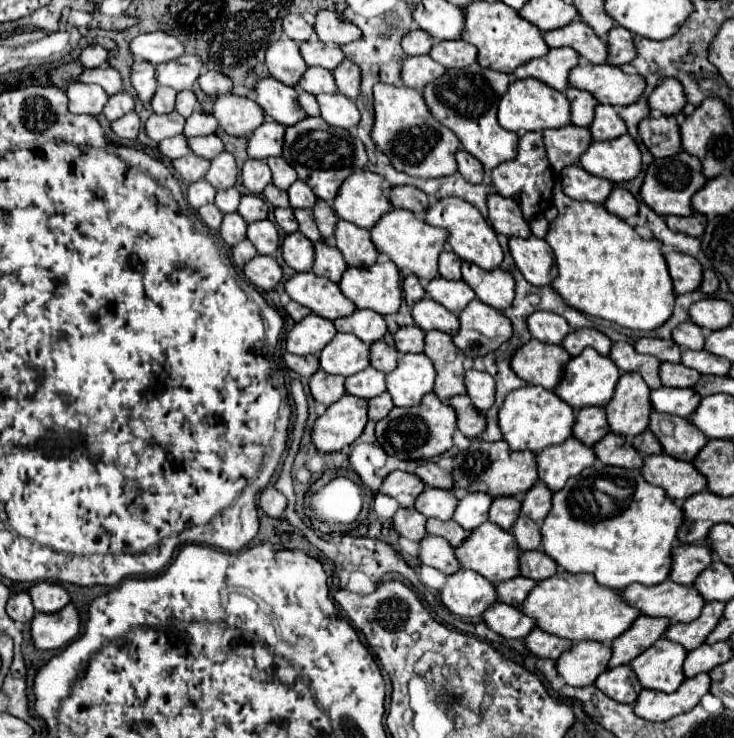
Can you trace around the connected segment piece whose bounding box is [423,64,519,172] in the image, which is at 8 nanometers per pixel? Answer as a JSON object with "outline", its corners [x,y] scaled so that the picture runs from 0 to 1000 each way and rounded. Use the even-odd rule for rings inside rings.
{"outline":[[[642,87],[628,95],[609,95],[598,108],[576,122],[587,154],[623,182],[631,201],[650,217],[655,217],[663,233],[669,233],[683,220],[704,211],[707,184],[683,173],[677,165],[677,141],[683,127],[691,125],[691,114],[696,114],[696,106],[691,100],[655,92],[653,87]]]}

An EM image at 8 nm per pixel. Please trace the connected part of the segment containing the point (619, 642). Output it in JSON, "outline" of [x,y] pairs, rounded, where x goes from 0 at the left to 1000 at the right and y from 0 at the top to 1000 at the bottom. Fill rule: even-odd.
{"outline":[[[871,835],[868,843],[832,873],[835,889],[832,889],[832,900],[830,902],[854,900],[865,889],[871,889],[873,883],[887,878],[906,859],[911,846],[914,843],[909,837]]]}

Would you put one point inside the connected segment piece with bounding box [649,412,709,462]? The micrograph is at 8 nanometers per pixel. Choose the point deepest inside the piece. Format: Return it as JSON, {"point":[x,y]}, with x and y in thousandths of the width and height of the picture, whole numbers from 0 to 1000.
{"point":[935,598]}

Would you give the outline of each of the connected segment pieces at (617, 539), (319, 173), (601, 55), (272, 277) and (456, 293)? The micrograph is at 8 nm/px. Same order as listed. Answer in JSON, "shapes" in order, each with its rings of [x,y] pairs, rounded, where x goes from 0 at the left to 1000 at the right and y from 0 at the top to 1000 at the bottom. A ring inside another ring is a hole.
{"shapes":[[[[816,623],[811,631],[797,634],[789,645],[772,650],[770,661],[753,669],[753,688],[740,705],[740,745],[772,775],[805,775],[816,791],[849,799],[862,789],[873,791],[898,791],[914,778],[914,745],[922,737],[922,718],[931,710],[931,691],[906,669],[903,661],[881,656],[881,650],[868,637],[822,631]],[[816,650],[830,650],[832,664],[813,661]]],[[[416,160],[407,168],[399,168],[388,179],[386,211],[405,230],[407,244],[416,244],[432,268],[454,274],[470,241],[481,233],[489,233],[500,222],[500,206],[495,192],[481,184],[475,176],[456,173],[440,160]]],[[[781,27],[778,33],[743,43],[740,49],[751,65],[778,62],[792,73],[792,79],[800,79],[808,87],[824,87],[827,81],[827,57],[819,49],[811,49],[797,30]]],[[[350,344],[345,352],[339,352],[331,360],[331,371],[353,393],[369,393],[383,382],[386,366],[383,366],[383,360],[377,358],[377,352],[372,347]]],[[[590,377],[582,388],[579,388],[579,396],[601,409],[609,420],[625,425],[644,404],[647,404],[647,396],[639,390],[639,385],[634,385],[631,379],[625,382],[617,382],[617,379],[606,379],[606,377]]]]}

